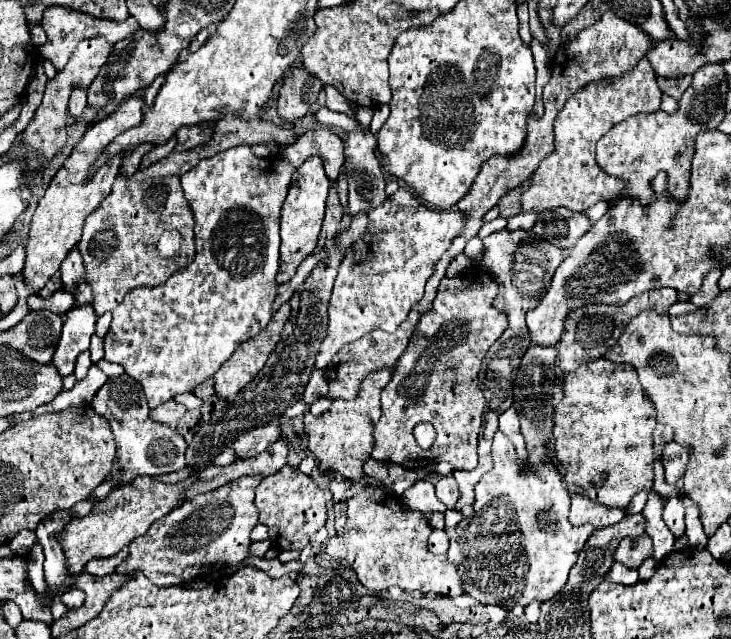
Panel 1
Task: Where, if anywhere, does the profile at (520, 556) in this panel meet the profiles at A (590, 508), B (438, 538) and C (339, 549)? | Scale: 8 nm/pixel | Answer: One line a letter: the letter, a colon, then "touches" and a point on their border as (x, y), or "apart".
A: touches (571, 522)
B: touches (448, 544)
C: touches (457, 572)

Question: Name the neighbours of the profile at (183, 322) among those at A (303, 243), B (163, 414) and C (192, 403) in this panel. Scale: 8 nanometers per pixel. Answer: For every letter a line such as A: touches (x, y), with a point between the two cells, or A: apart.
A: touches (279, 226)
B: touches (162, 403)
C: touches (182, 393)

